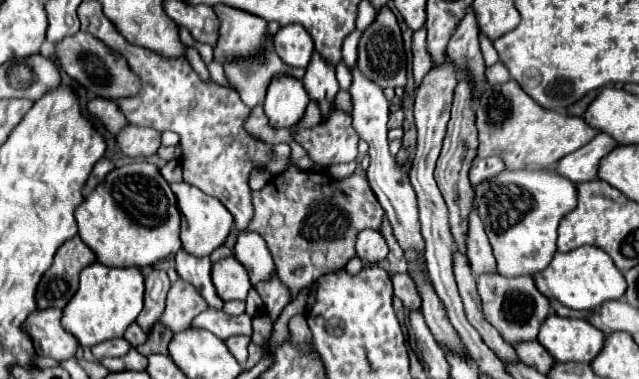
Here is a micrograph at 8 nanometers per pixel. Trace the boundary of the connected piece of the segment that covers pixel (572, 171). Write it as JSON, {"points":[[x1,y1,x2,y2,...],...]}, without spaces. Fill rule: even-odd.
{"points":[[606,133,592,139,592,143,586,143,582,149,566,155,562,161,558,161,558,173,568,177,574,183,580,181,592,181,596,179,598,167,602,157,606,157,612,149,618,147,618,141,608,137]]}

